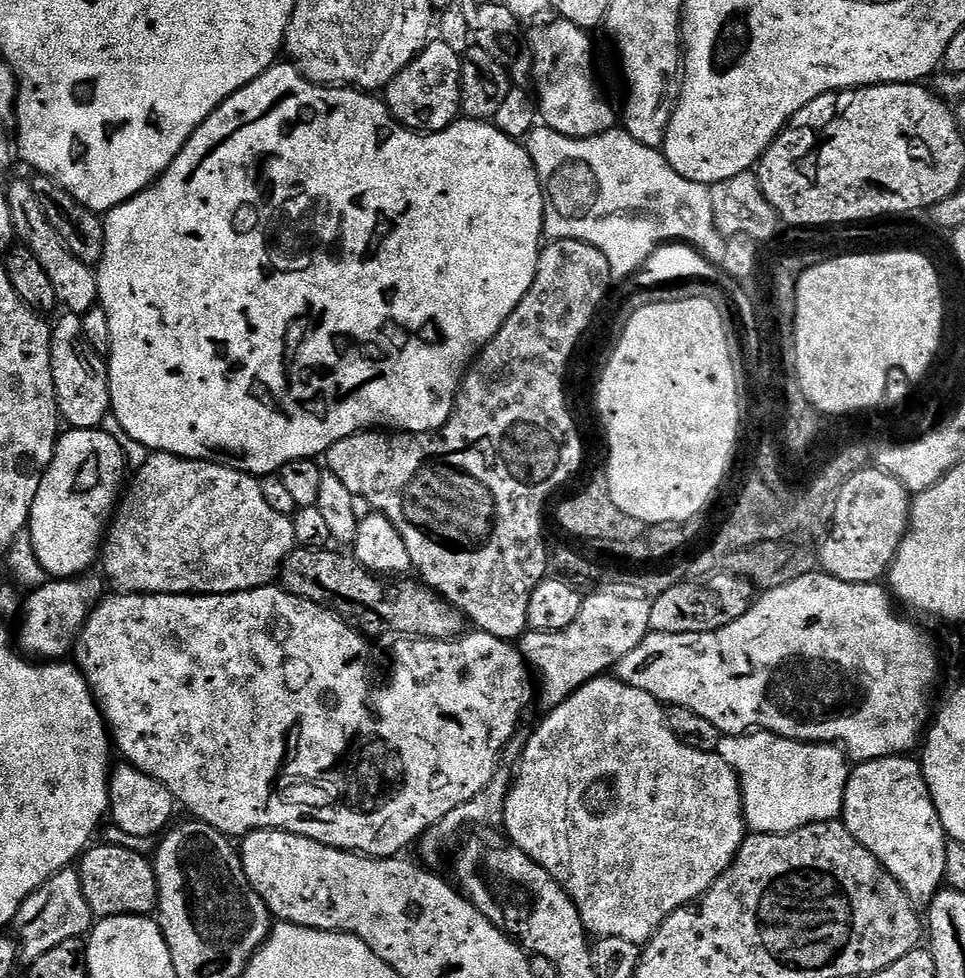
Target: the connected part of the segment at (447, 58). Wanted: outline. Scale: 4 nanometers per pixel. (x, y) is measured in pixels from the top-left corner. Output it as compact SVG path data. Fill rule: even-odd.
M433 39L388 84L388 111L405 128L415 128L418 132L440 132L443 128L448 128L461 115L461 69L461 53L452 50L442 39Z

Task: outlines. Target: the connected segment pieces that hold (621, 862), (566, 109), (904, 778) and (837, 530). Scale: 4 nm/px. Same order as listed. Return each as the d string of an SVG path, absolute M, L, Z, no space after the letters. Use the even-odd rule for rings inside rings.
M608 674L597 676L583 684L547 715L529 738L528 745L520 756L520 769L516 772L516 780L514 776L508 789L508 797L504 803L506 834L516 847L534 858L564 887L564 891L575 902L589 933L597 937L626 938L629 942L643 946L658 930L658 926L662 926L665 918L674 914L674 910L700 899L734 862L746 835L744 793L740 789L740 777L720 757L719 751L694 748L684 743L672 731L665 705L655 700L649 692Z
M556 18L556 21L545 30L540 36L540 41L536 44L536 52L534 48L534 68L536 64L536 88L538 93L538 112L542 117L543 123L547 127L558 130L560 134L567 136L600 136L603 132L611 132L617 127L618 124L618 100L612 97L612 84L608 81L608 72L600 65L600 60L596 56L592 56L592 40L587 31L579 28L577 24L571 24L568 20L563 18Z
M907 755L886 756L882 760L866 760L857 763L849 771L848 785L844 795L844 824L856 838L878 858L880 865L906 890L906 894L917 906L928 906L945 887L946 846L949 837L944 831L938 810L932 801L928 783L924 780L924 769Z
M867 466L854 473L842 486L837 512L827 533L829 536L818 548L823 571L842 582L874 584L883 581L892 567L902 538L908 533L912 501L908 488L880 468Z

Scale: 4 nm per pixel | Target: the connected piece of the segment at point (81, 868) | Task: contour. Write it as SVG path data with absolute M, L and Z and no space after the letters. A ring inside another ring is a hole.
M98 844L89 847L78 864L78 871L84 881L84 892L88 895L88 904L93 913L100 918L151 913L160 898L160 881L156 878L153 861L120 844Z

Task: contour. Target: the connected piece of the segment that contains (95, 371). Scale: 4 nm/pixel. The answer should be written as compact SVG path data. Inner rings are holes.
M79 313L63 315L52 329L52 373L60 415L72 428L100 428L112 411L108 360L88 340L83 317Z

